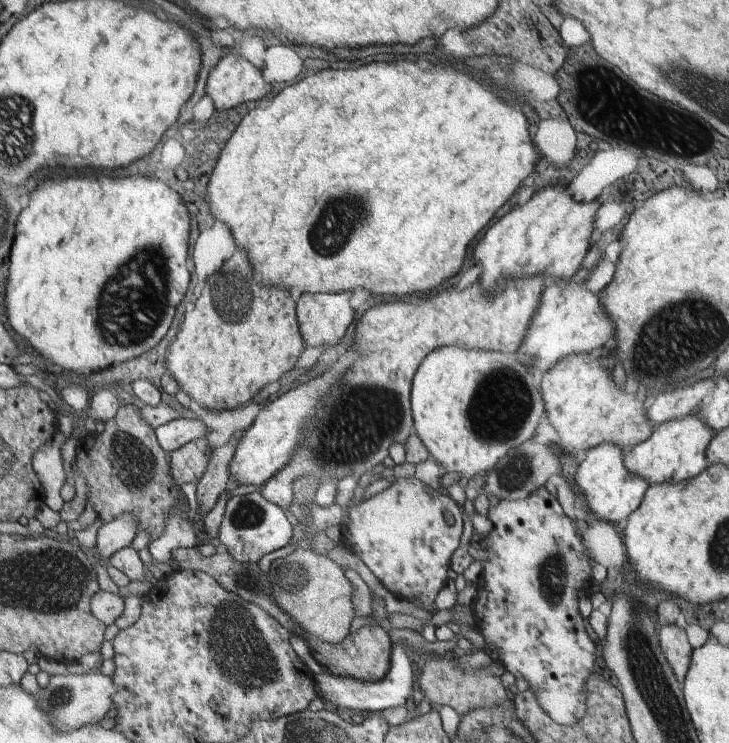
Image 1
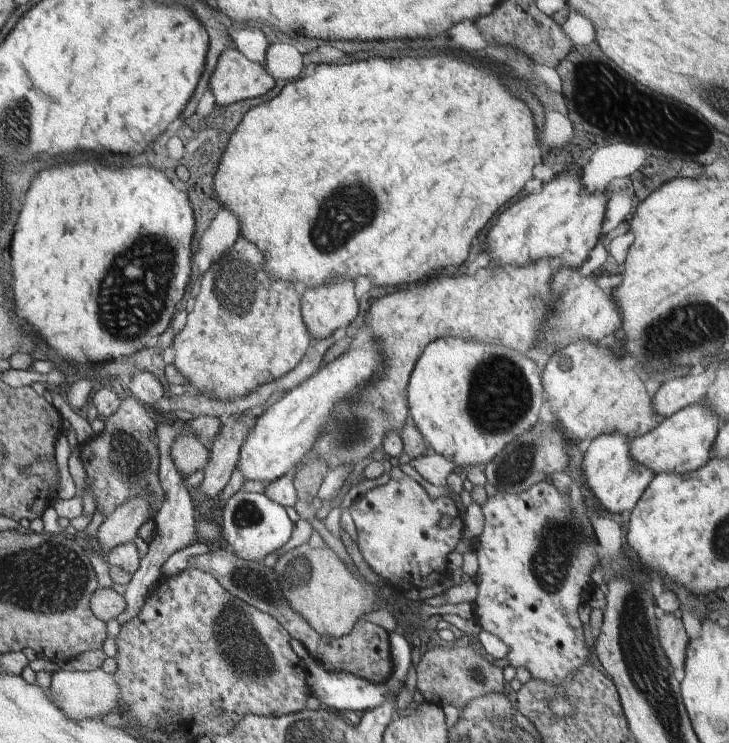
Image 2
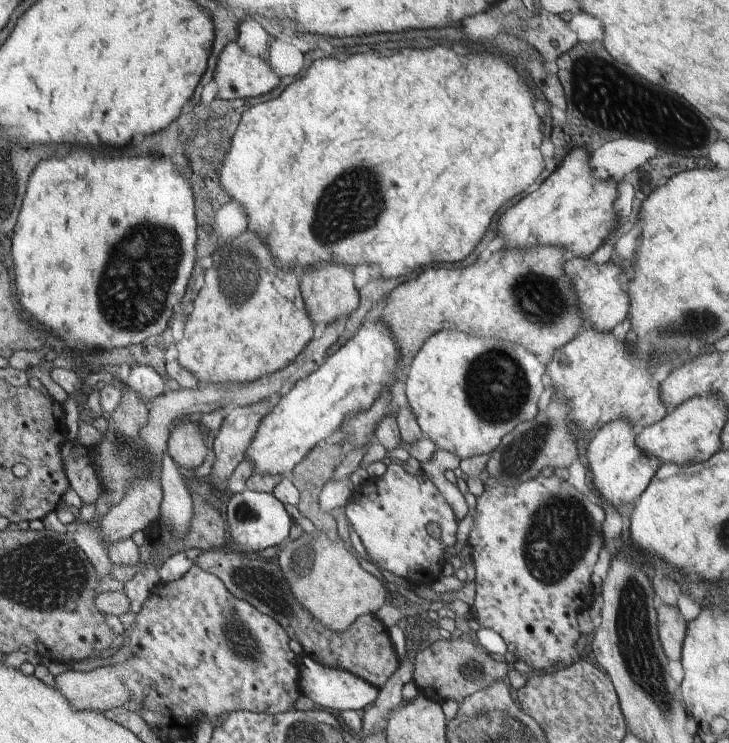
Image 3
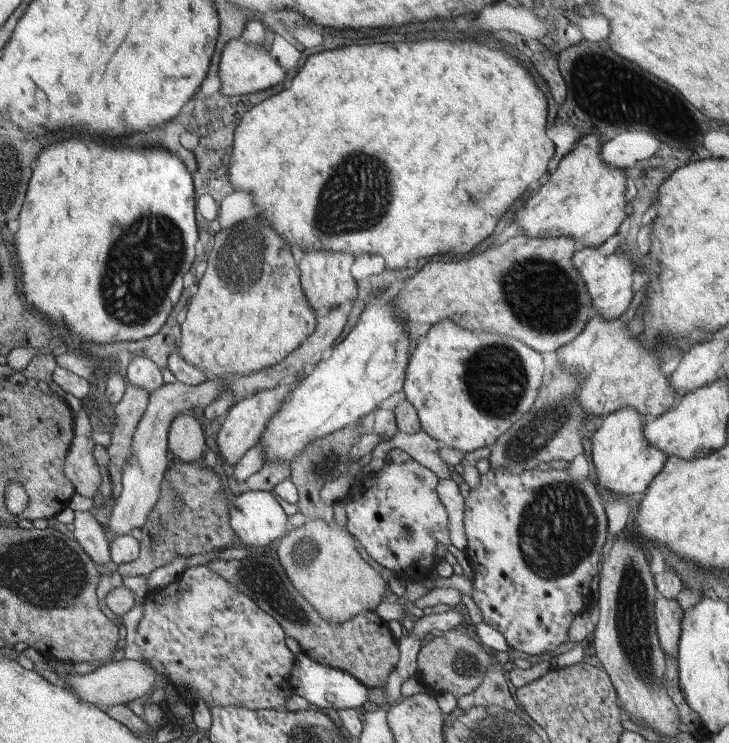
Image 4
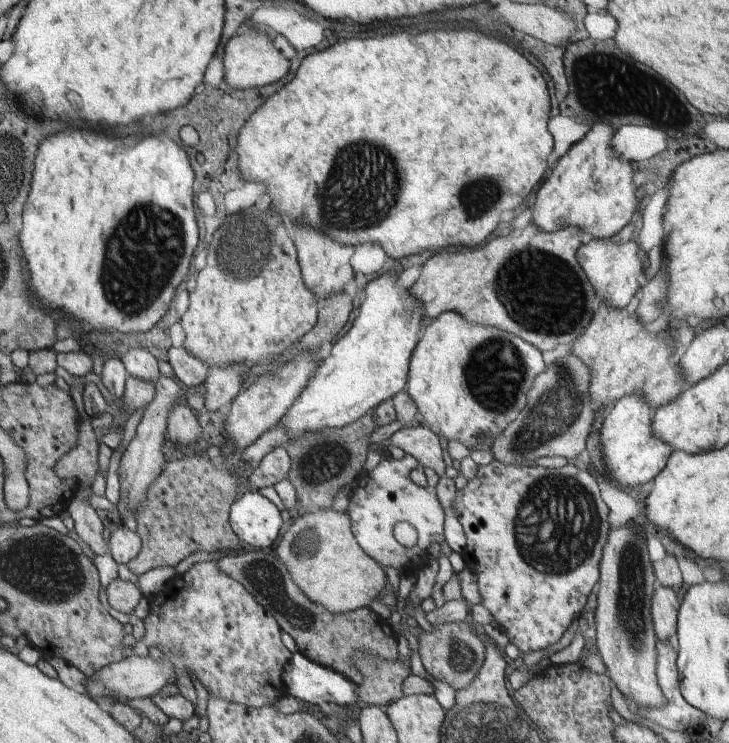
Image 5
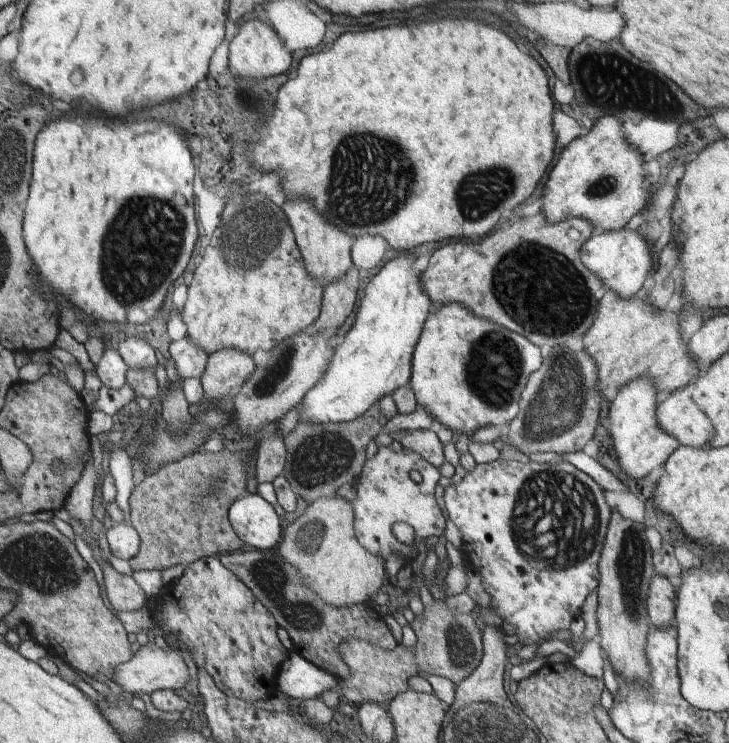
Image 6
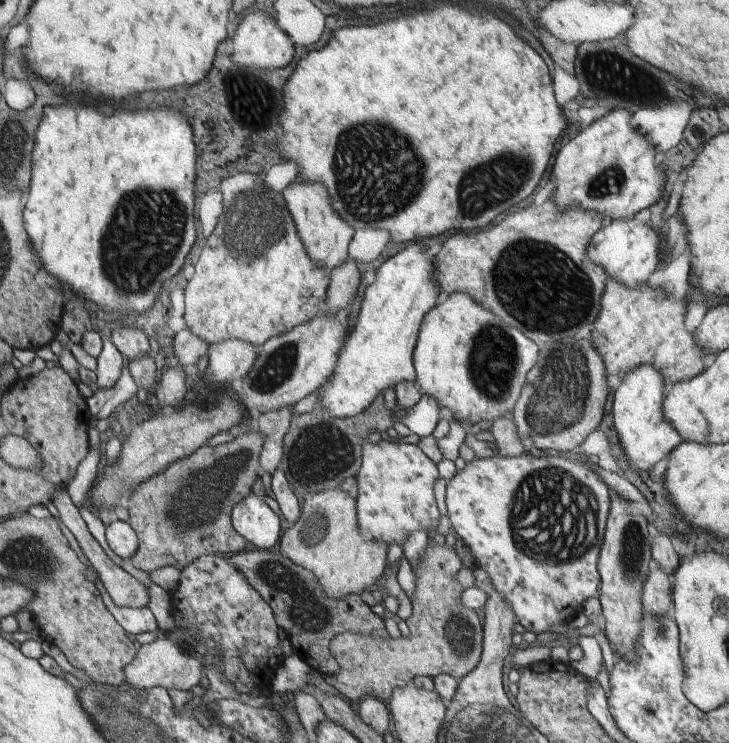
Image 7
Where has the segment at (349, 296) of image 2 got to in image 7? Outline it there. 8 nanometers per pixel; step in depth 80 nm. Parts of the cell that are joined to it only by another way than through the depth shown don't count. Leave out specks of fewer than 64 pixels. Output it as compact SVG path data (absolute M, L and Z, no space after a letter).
M297 181L284 188L283 198L286 200L286 209L294 218L298 238L306 246L310 260L314 260L320 268L330 272L349 258L349 245L354 230L352 226L338 216L338 212L330 206L326 188L314 182Z

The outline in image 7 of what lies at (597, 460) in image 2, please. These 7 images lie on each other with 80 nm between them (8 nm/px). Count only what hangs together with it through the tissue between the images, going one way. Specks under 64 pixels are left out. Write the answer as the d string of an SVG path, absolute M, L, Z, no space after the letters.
M642 364L622 376L622 384L614 394L612 404L612 419L624 449L628 464L635 471L648 471L655 464L666 458L683 441L680 432L674 430L670 420L666 420L662 412L667 387L664 376L654 364Z

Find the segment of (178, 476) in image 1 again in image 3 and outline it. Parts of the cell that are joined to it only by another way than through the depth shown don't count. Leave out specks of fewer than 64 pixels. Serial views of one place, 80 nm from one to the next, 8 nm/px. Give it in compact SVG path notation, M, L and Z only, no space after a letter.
M185 418L182 425L169 434L166 450L178 466L194 471L212 456L200 432L197 424Z

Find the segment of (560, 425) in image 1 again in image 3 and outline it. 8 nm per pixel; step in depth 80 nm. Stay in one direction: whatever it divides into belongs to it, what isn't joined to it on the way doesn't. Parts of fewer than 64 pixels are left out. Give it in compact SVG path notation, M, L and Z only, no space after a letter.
M586 328L569 343L558 347L553 352L552 361L546 366L554 390L552 399L558 399L559 403L567 404L567 407L570 408L572 422L576 423L584 432L591 431L596 426L603 427L612 421L622 419L632 425L634 434L638 434L643 428L662 420L669 410L662 402L659 388L650 385L653 364L644 362L640 355L630 355L624 347L624 342L614 338L613 334L613 331L599 333L596 329Z

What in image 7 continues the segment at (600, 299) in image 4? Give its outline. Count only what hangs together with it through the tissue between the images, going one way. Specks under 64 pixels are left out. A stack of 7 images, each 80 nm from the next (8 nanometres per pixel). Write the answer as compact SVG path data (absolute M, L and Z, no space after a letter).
M612 220L607 222L603 228L592 236L586 250L586 256L590 262L602 266L606 270L608 277L618 280L620 284L628 288L636 288L638 284L645 284L650 276L659 268L662 261L662 253L659 250L659 230L651 223L638 228L626 228L622 226L626 222L622 220Z

